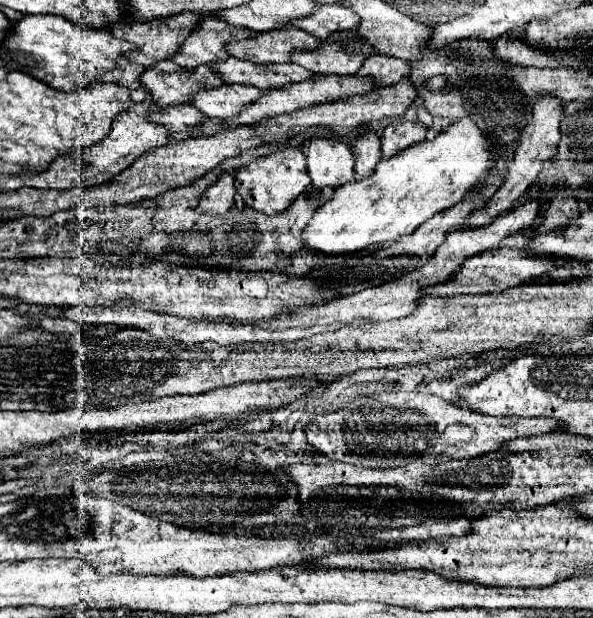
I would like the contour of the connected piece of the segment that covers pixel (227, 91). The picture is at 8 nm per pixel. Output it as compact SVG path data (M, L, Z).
M220 86L218 90L202 90L194 96L194 106L202 110L208 118L234 118L240 114L242 106L256 102L264 92L254 86Z

